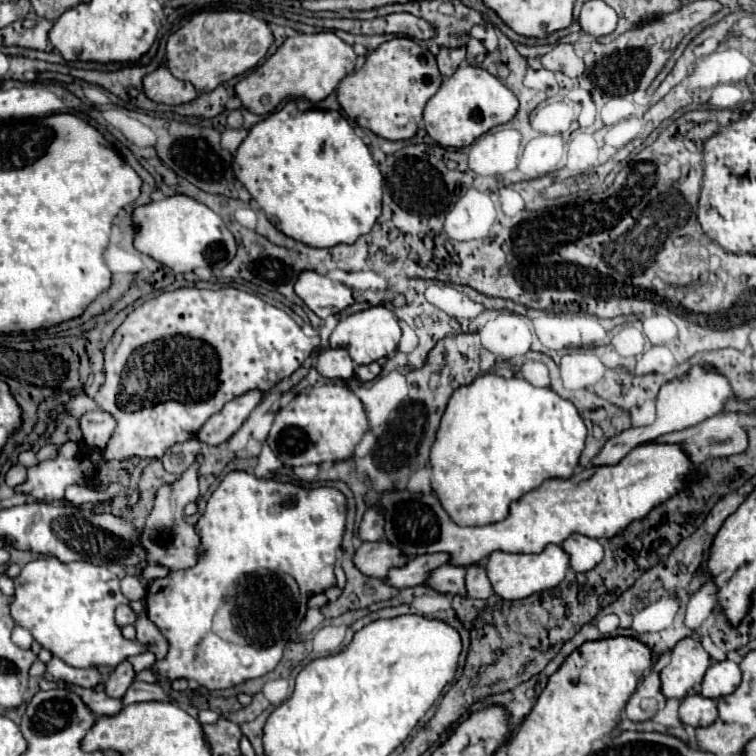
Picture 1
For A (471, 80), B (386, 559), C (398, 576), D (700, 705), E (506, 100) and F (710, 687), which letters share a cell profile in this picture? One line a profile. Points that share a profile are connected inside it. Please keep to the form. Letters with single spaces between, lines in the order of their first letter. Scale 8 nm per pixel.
A E
B
C
D
F

